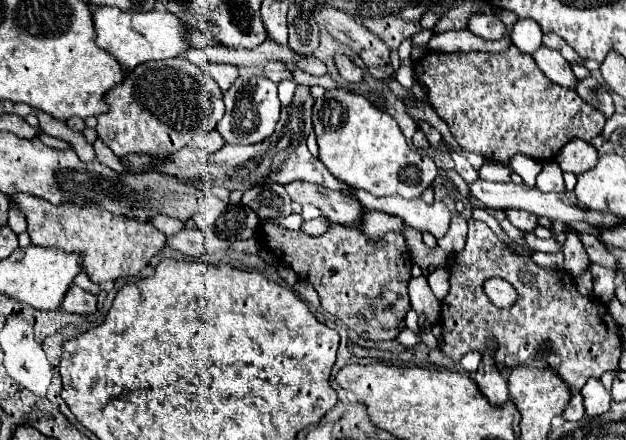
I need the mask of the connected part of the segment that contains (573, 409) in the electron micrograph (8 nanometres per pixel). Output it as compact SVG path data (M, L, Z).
M580 390L572 392L572 400L568 402L568 406L566 406L566 410L564 410L562 416L564 416L564 420L570 420L570 422L578 422L578 420L582 420L586 416L586 412L584 412L584 400L582 400Z

